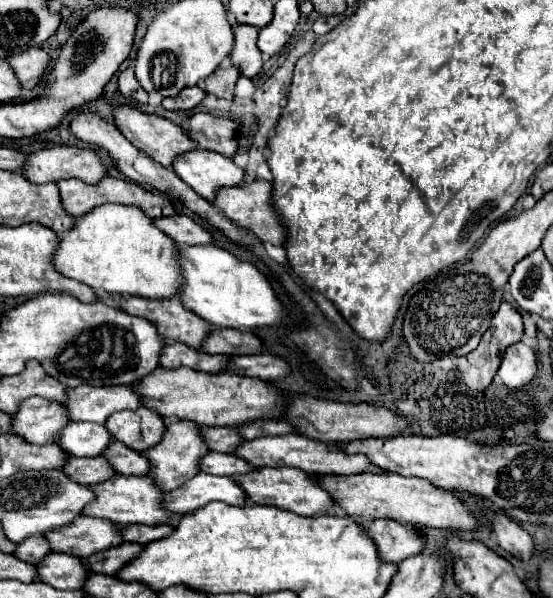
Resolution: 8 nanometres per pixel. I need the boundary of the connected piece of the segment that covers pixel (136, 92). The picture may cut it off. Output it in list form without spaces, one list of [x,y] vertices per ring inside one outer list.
[[[128,67],[120,73],[118,77],[118,89],[126,99],[132,99],[136,103],[146,105],[148,103],[148,93],[142,89],[142,85],[134,77],[134,67]]]

